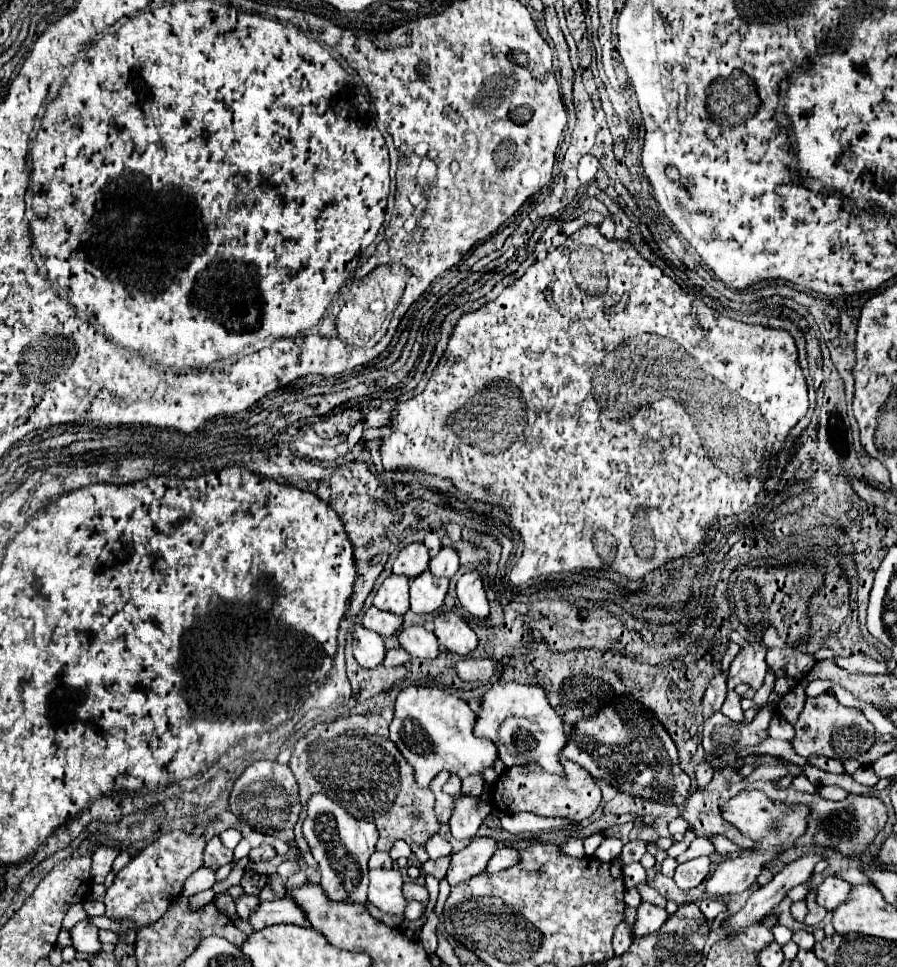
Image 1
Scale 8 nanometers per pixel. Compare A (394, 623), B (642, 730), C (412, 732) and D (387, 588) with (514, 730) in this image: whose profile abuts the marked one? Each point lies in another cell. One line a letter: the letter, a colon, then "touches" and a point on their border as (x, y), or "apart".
A: apart
B: touches (565, 746)
C: touches (485, 738)
D: apart

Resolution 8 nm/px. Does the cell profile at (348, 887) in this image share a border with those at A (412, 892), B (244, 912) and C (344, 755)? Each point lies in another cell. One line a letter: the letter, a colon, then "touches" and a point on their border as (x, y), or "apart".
A: apart
B: apart
C: touches (345, 811)

